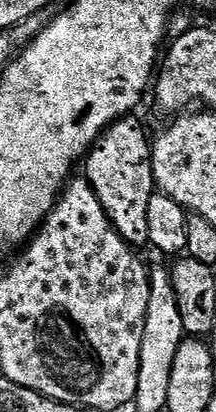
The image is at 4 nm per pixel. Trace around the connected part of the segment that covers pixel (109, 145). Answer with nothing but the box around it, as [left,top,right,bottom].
[83,115,155,247]

